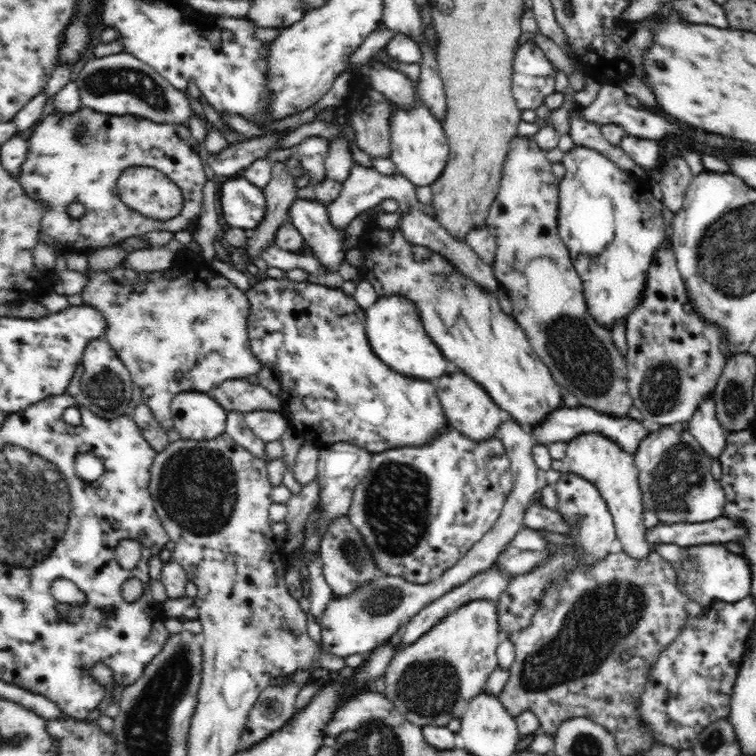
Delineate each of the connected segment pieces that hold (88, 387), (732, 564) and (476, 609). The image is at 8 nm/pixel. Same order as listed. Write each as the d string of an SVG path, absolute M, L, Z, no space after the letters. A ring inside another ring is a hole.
M103 339L90 341L84 349L82 363L84 374L80 380L80 393L75 396L80 405L86 407L97 417L110 420L122 414L133 415L132 398L133 378L127 367L121 362L112 345Z
M722 542L698 544L684 549L684 561L674 562L672 565L676 569L680 591L686 593L690 600L698 602L704 608L716 600L735 603L751 597L753 577L749 562L742 554L732 553Z
M478 599L459 606L454 612L441 618L427 633L422 634L420 638L417 638L413 643L407 644L394 655L394 658L390 661L382 677L382 691L385 697L392 701L392 704L394 704L398 712L400 712L406 720L410 720L410 723L420 728L423 726L447 726L448 722L453 718L460 719L462 714L467 710L470 699L474 698L485 689L488 677L493 673L493 670L498 667L497 648L502 639L500 629L498 628L500 628L500 625L498 625L498 607L496 607L495 601L491 601L490 599Z

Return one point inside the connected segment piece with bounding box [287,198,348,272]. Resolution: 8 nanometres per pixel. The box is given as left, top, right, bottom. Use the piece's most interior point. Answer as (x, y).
(310, 217)

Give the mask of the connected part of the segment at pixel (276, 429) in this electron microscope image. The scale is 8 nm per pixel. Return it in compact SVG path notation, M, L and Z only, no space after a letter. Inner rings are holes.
M270 410L244 413L244 421L253 434L265 443L280 440L289 426L286 417L281 412Z

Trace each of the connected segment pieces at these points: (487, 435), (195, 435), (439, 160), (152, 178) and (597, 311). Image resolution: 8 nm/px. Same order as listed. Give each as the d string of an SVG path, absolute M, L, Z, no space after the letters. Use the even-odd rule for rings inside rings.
M463 372L446 373L439 377L437 395L448 424L464 437L475 442L486 442L486 440L496 437L498 425L509 419L508 413L494 403L486 389Z
M186 391L171 400L173 428L185 440L212 440L226 433L226 409L209 394Z
M418 100L417 105L411 109L402 109L395 106L390 120L390 148L391 160L394 162L398 173L412 181L416 188L428 186L437 180L443 173L448 162L449 146L443 124L432 115L426 105Z
M131 166L125 168L117 180L118 194L124 205L139 216L148 219L168 220L176 218L183 207L180 187L168 178L166 173L150 166Z
M575 146L568 152L564 153L561 163L565 166L565 175L559 179L558 182L558 194L559 194L559 206L558 206L558 234L568 251L570 251L570 259L572 259L574 268L580 278L582 279L583 295L587 300L588 314L591 314L595 318L595 322L598 322L604 329L614 330L616 324L626 324L628 316L632 310L636 310L644 298L645 282L647 281L647 270L649 269L650 263L653 261L653 254L657 252L657 248L661 247L666 241L670 241L669 228L664 224L654 224L652 216L650 216L650 210L648 210L648 199L656 202L657 198L654 198L650 192L642 192L640 189L640 180L637 180L635 176L632 176L630 171L624 171L618 169L616 163L609 158L604 157L602 153L596 149L586 148L584 146Z

